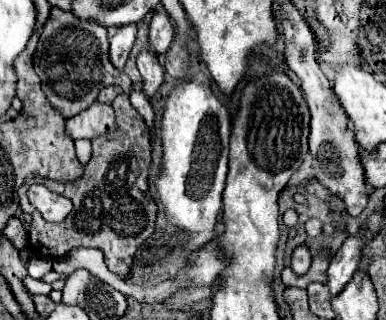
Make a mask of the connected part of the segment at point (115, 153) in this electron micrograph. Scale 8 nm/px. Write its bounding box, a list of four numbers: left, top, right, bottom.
[18,93,156,277]

